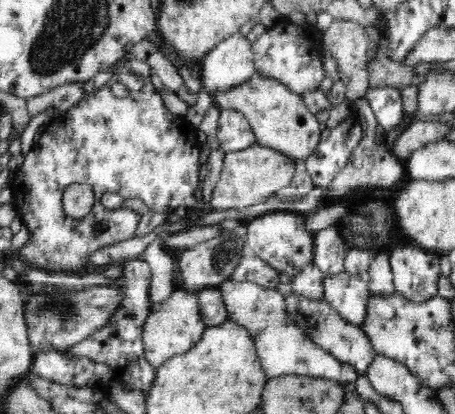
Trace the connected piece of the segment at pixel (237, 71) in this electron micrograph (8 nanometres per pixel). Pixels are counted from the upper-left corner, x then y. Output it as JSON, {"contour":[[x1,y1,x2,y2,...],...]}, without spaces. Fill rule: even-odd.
{"contour":[[239,32,219,41,203,61,201,90,208,94,217,89,233,89,233,85,241,85,257,72,252,44]]}

